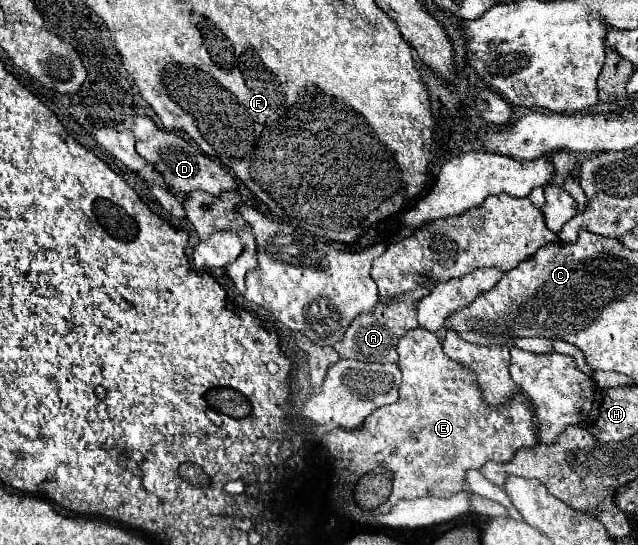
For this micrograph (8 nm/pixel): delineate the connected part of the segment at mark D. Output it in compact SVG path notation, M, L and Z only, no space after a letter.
M128 117L124 123L118 125L118 129L126 129L136 137L136 153L144 157L164 177L166 187L174 195L190 193L196 189L208 191L212 195L220 195L222 191L236 191L236 181L226 169L222 169L216 159L210 159L196 145L184 141L180 135L158 129L150 117Z

